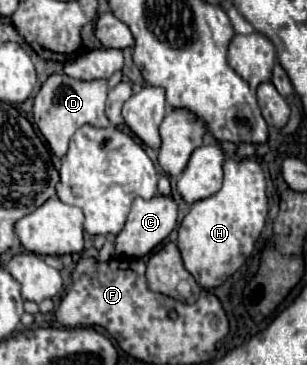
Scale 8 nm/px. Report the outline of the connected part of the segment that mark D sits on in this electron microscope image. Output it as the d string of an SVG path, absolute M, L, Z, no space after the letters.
M53 74L53 76L47 78L47 82L41 86L39 94L35 96L33 120L35 120L37 128L39 128L39 132L43 134L43 138L47 140L51 152L57 158L63 158L67 154L69 138L75 134L77 128L81 128L85 124L97 126L97 128L109 126L109 120L105 116L107 92L109 90L107 90L105 80L83 82L83 80L69 78L65 74Z

